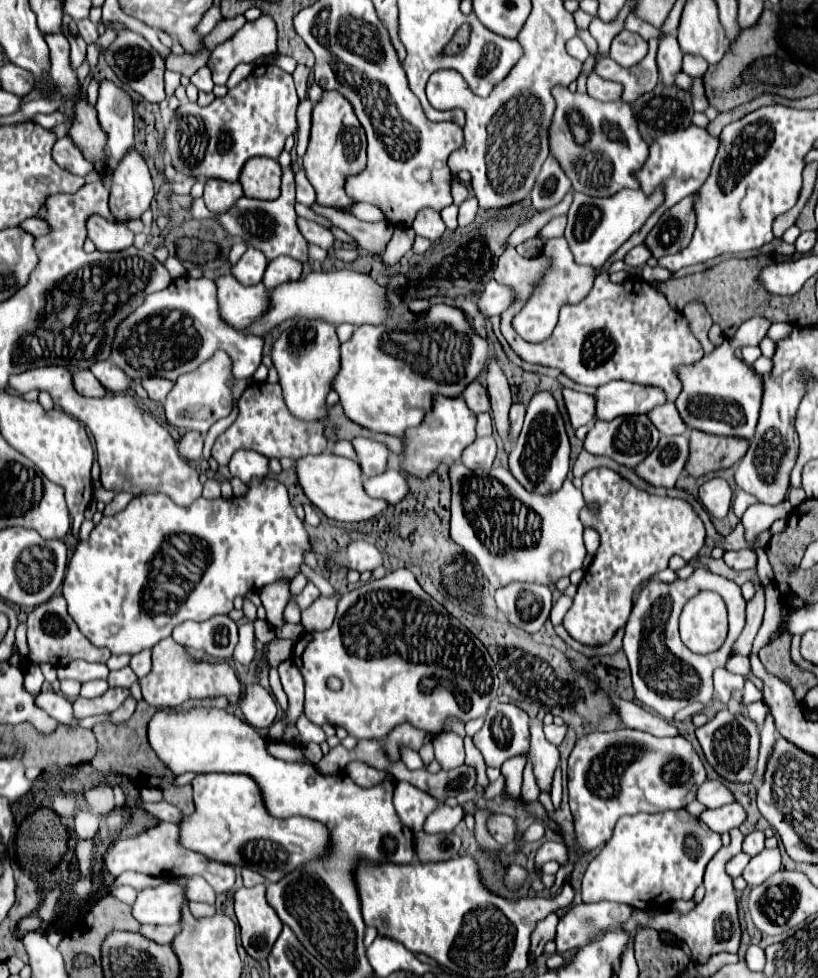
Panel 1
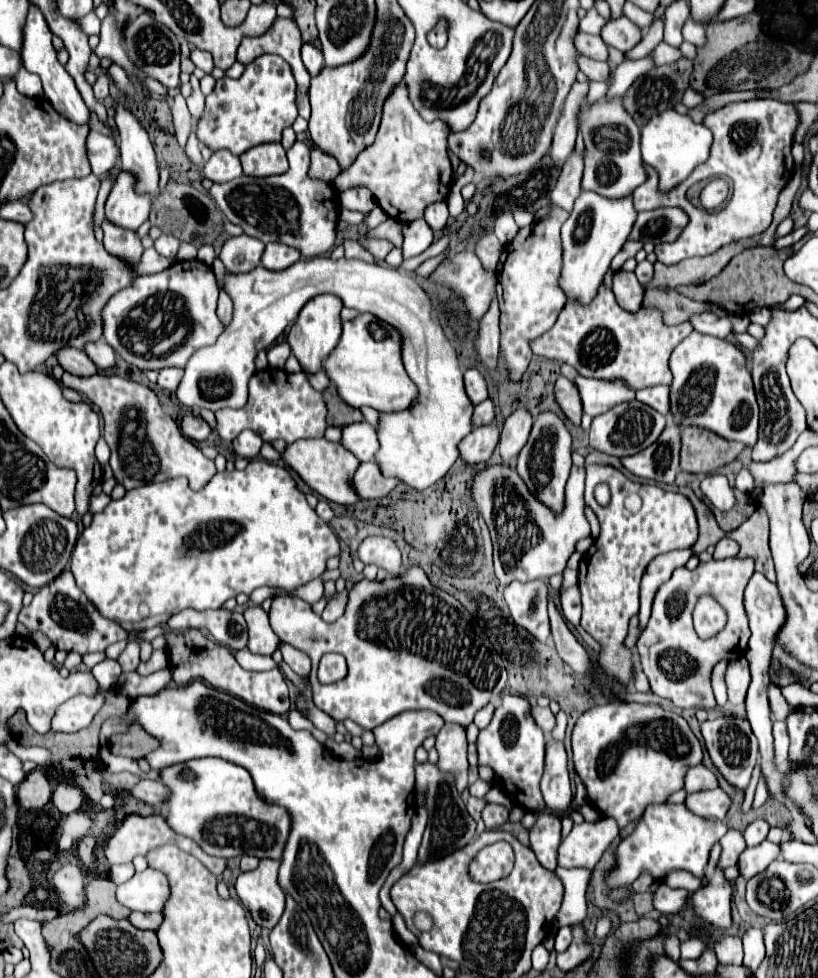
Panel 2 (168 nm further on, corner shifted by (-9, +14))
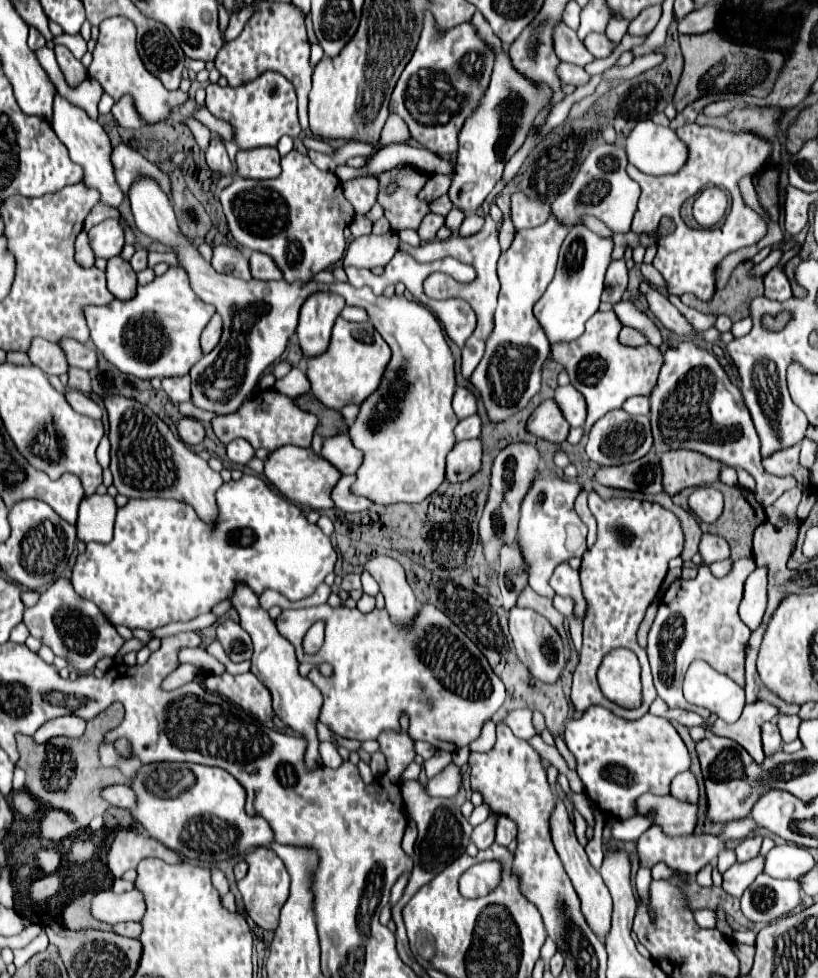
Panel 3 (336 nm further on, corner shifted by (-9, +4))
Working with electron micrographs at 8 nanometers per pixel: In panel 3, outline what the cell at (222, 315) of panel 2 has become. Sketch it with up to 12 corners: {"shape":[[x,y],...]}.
{"shape":[[216,313],[202,333],[202,349],[208,353],[222,337],[222,317]]}

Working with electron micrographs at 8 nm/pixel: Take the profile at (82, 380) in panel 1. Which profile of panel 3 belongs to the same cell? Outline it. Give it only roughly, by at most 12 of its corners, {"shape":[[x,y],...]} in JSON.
{"shape":[[34,339],[28,357],[48,375],[70,367],[62,347]]}

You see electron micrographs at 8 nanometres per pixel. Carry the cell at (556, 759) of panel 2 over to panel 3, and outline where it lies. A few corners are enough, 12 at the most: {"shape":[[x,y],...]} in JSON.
{"shape":[[564,801],[550,833],[598,937],[610,929],[612,897],[578,843]]}

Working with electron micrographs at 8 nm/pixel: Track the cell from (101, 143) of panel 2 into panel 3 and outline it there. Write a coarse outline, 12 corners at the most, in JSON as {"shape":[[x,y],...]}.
{"shape":[[112,149],[116,183],[124,193],[136,175],[154,177],[170,195],[170,181],[138,151]]}

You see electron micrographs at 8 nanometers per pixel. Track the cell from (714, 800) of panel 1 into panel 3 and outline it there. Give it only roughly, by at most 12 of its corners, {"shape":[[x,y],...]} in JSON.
{"shape":[[692,771],[672,779],[672,795],[698,803],[698,781]]}

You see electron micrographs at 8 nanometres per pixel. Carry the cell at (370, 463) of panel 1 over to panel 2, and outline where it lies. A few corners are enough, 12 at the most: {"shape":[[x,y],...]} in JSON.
{"shape":[[368,423],[342,429],[342,447],[358,461],[378,451],[376,429]]}

